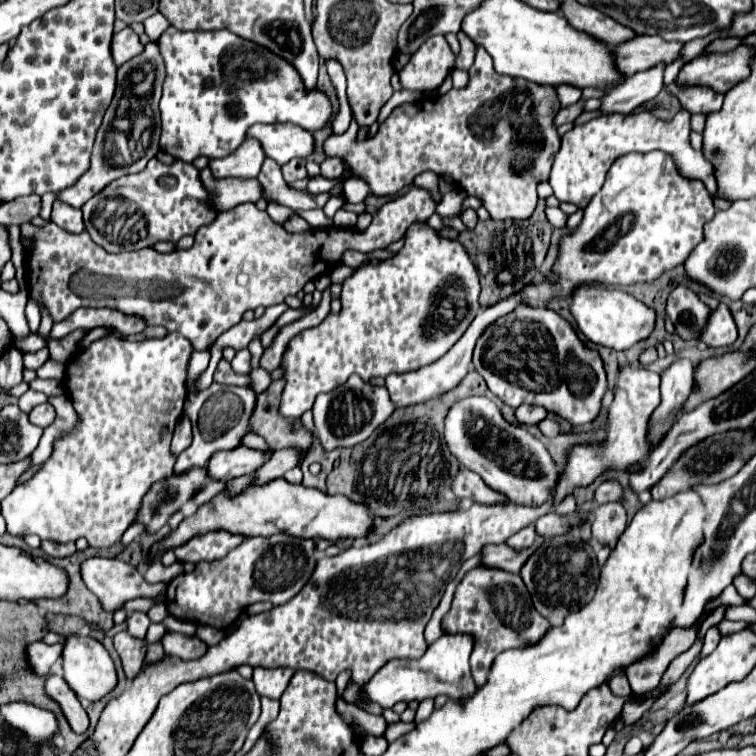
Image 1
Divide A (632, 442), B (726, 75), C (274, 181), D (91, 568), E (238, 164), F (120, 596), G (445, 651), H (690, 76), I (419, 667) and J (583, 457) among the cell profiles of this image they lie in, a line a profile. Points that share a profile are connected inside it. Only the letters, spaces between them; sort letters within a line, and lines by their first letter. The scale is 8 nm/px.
A J
B H
C
D F
E
G I

